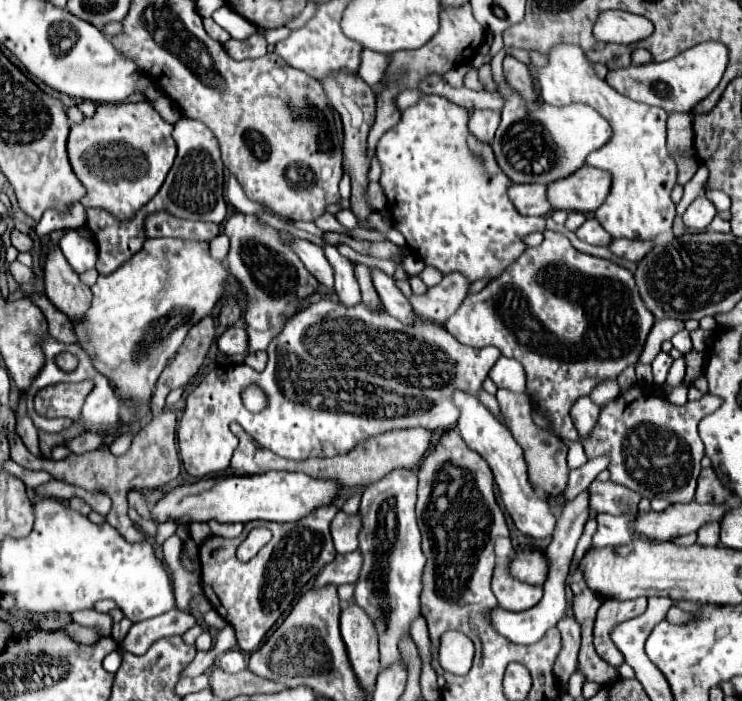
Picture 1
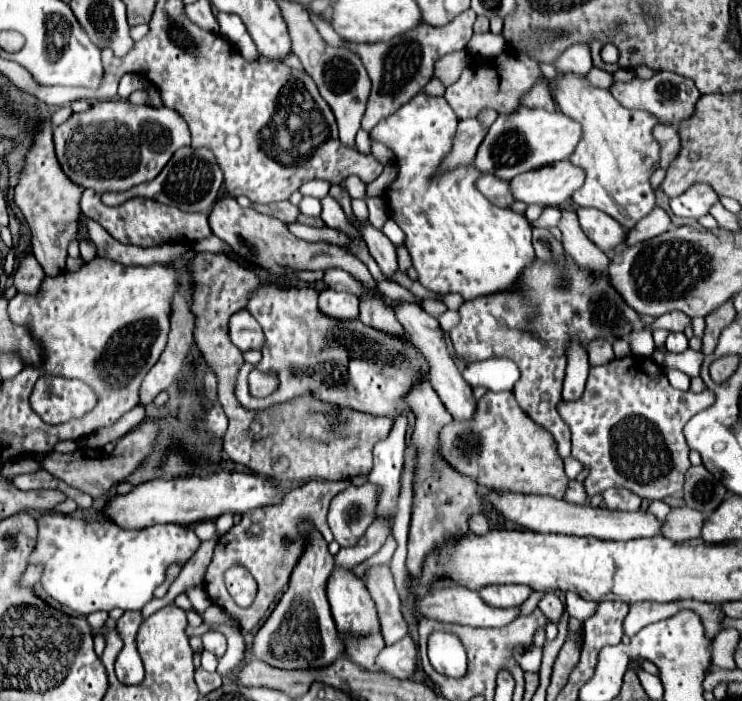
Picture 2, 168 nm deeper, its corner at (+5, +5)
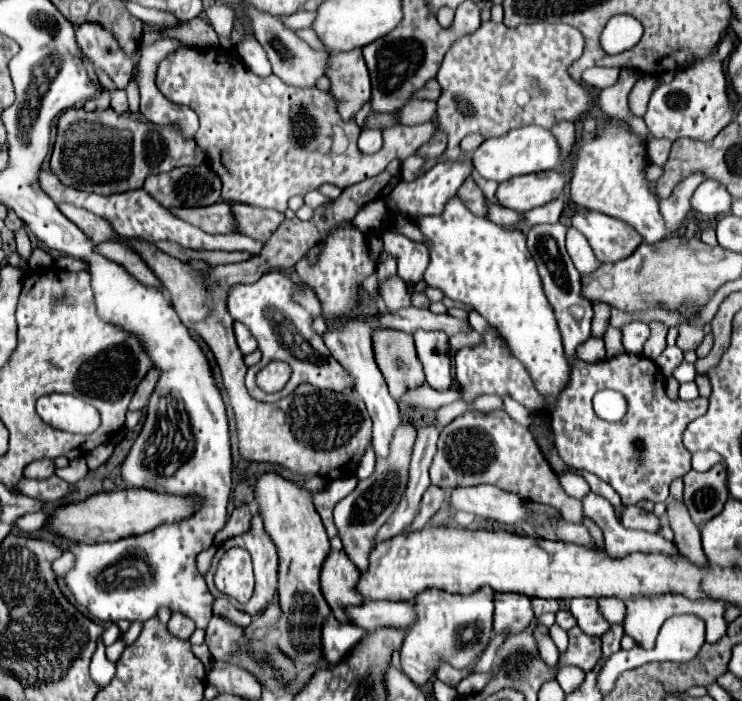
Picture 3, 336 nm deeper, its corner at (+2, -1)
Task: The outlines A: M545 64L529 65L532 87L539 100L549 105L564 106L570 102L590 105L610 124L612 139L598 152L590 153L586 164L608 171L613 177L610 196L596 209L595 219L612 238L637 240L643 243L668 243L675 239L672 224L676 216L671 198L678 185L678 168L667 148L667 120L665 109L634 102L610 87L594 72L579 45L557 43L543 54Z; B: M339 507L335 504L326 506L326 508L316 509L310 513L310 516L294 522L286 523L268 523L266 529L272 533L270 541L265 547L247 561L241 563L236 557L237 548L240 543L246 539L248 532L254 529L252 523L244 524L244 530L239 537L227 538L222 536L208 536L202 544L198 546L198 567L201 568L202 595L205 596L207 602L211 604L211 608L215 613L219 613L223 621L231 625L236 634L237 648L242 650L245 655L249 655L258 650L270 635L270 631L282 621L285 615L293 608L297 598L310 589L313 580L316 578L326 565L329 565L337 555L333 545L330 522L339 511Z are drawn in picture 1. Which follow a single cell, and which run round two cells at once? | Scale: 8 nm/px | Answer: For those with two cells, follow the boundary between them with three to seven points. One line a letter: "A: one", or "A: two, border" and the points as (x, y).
A: one
B: one

